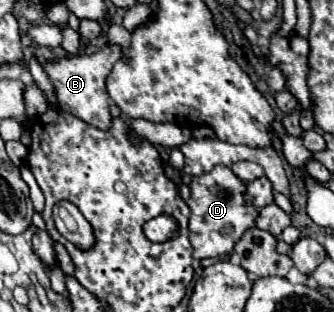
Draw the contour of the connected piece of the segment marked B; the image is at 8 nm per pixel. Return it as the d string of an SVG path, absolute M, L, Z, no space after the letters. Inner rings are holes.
M107 45L99 49L93 55L71 55L61 59L51 59L43 63L43 71L49 75L53 83L53 93L57 99L57 105L61 111L79 117L81 121L97 127L97 129L109 129L111 125L111 113L109 113L109 95L105 87L105 79L111 73L111 67L121 57L119 45Z

